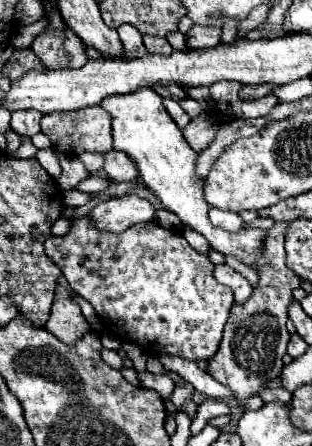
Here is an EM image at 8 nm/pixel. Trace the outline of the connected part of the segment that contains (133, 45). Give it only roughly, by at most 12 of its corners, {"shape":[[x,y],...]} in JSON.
{"shape":[[132,25],[118,29],[126,57],[142,57],[146,47]]}

